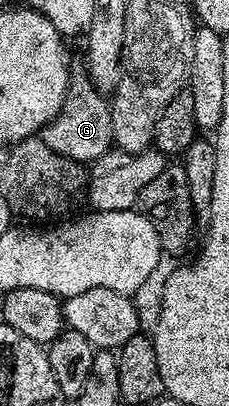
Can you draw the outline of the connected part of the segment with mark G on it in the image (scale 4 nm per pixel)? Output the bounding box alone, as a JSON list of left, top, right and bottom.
[41,81,115,164]

